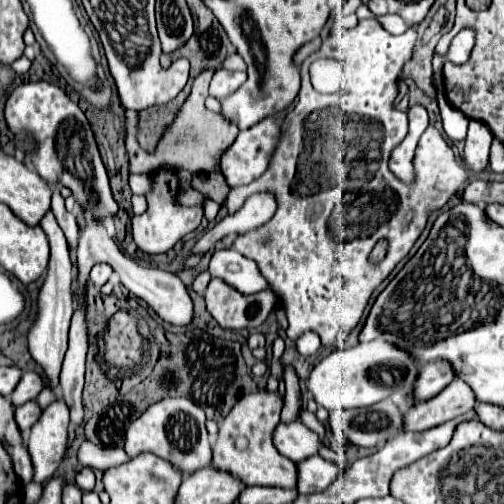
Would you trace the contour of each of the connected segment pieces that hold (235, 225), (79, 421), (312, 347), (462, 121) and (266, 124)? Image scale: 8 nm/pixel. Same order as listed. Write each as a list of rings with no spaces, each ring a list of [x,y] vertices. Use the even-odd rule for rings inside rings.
[[[258,192],[246,198],[242,208],[238,208],[234,214],[224,216],[212,230],[208,230],[192,250],[194,254],[204,254],[214,247],[218,240],[222,240],[228,234],[246,234],[250,230],[256,230],[258,226],[266,224],[274,212],[276,212],[276,198],[270,192]]]
[[[76,310],[70,326],[70,344],[60,372],[60,394],[68,404],[70,420],[74,428],[84,426],[84,408],[82,408],[82,386],[84,386],[84,360],[86,360],[86,320],[84,310]]]
[[[304,332],[298,340],[296,340],[296,348],[302,356],[312,356],[322,348],[320,336],[316,332]]]
[[[438,90],[438,104],[440,104],[442,124],[444,124],[446,136],[450,140],[454,140],[454,142],[464,140],[466,138],[466,132],[468,132],[468,118],[448,102],[444,90]]]
[[[264,118],[248,130],[240,130],[232,146],[222,154],[222,174],[230,188],[246,186],[266,172],[280,128],[274,118]]]

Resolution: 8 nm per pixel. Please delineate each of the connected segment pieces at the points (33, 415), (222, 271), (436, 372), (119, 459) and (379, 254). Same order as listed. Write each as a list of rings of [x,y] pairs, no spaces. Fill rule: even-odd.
[[[34,400],[22,404],[22,406],[18,406],[18,408],[14,410],[14,416],[16,416],[18,428],[20,428],[24,434],[28,434],[28,430],[38,422],[40,414],[42,414],[42,408],[40,408]]]
[[[232,248],[214,250],[210,258],[210,274],[222,278],[242,294],[255,294],[260,290],[270,290],[270,284],[258,272],[256,262],[244,258]]]
[[[434,360],[434,362],[422,364],[420,372],[418,372],[418,380],[414,384],[416,402],[418,400],[430,400],[430,398],[434,398],[454,378],[456,378],[454,366],[450,366],[448,360]]]
[[[84,440],[80,446],[80,452],[78,452],[78,460],[84,466],[90,466],[95,472],[96,483],[93,491],[99,494],[103,491],[101,479],[104,470],[126,464],[130,460],[130,456],[122,448],[100,448],[100,446]]]
[[[382,238],[382,240],[378,240],[378,244],[374,246],[374,250],[370,252],[370,256],[368,256],[368,260],[372,262],[372,264],[380,264],[384,258],[386,258],[386,248],[388,248],[388,242]]]

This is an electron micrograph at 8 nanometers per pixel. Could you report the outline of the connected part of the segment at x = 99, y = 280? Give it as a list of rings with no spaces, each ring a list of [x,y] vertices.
[[[96,264],[96,266],[90,270],[90,280],[92,280],[94,286],[100,288],[100,286],[104,286],[104,284],[108,282],[110,274],[112,274],[112,266],[110,266],[110,264]]]

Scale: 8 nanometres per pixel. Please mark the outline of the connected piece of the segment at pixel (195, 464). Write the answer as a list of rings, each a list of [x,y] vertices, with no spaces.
[[[164,398],[160,402],[154,402],[138,420],[128,426],[124,450],[130,456],[150,452],[170,462],[176,470],[182,472],[182,476],[206,468],[212,462],[212,448],[208,442],[204,410],[196,406],[190,398]]]

